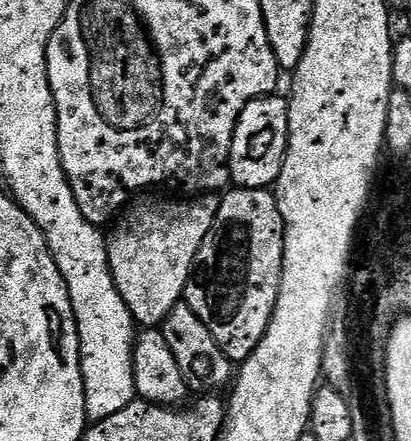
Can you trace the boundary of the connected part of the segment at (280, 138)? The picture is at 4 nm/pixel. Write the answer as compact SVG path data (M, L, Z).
M273 93L263 99L250 101L238 117L228 162L231 182L237 188L262 191L271 188L282 173L288 148L288 99L279 99L278 96L279 94Z

